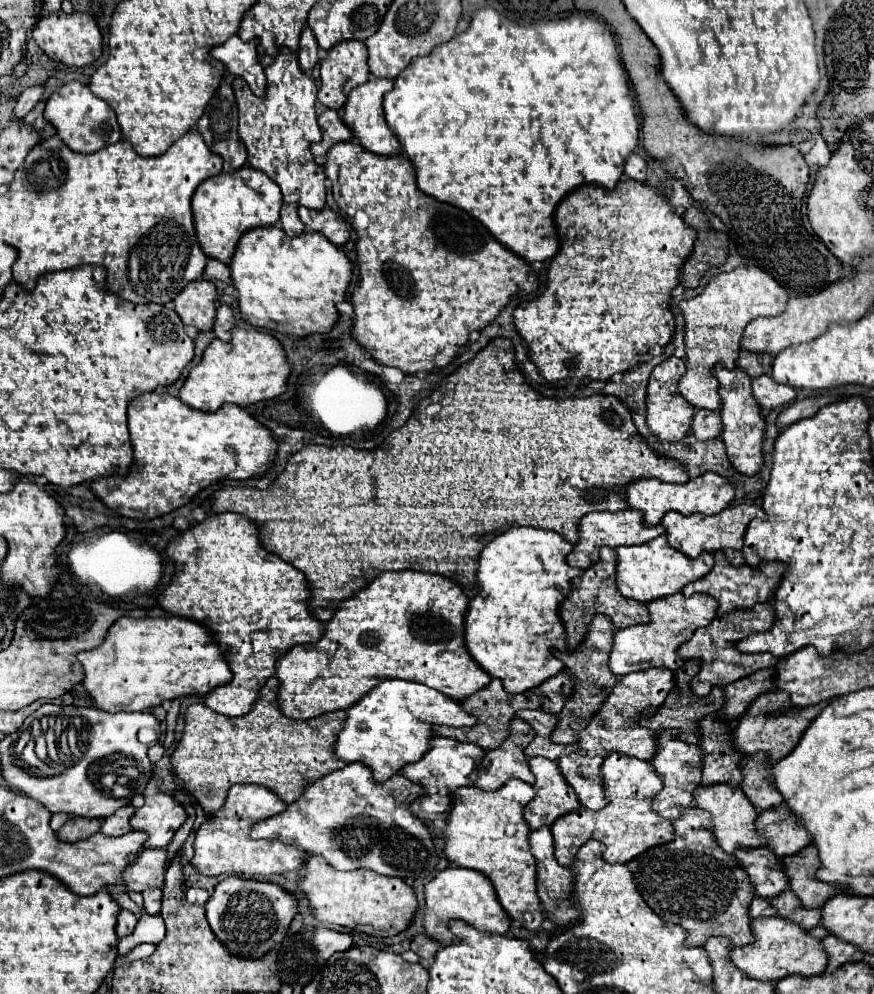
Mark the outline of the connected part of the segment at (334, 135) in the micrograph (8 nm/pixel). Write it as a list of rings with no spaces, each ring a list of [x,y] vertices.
[[[327,109],[323,115],[319,115],[319,127],[323,133],[323,141],[311,145],[313,155],[327,155],[329,147],[333,147],[335,143],[353,139],[353,131],[349,131],[349,127],[345,127],[345,123],[341,123],[339,111]]]

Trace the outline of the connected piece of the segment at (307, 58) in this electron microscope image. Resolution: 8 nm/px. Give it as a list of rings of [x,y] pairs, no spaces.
[[[305,27],[303,35],[301,35],[301,43],[299,43],[299,65],[307,73],[307,71],[315,69],[317,61],[319,61],[319,45],[317,45],[311,29]]]

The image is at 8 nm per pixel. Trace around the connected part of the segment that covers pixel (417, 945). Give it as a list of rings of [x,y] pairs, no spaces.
[[[415,937],[413,939],[413,943],[411,943],[411,949],[415,951],[415,953],[419,953],[421,957],[425,957],[425,959],[429,959],[429,957],[433,957],[435,953],[437,953],[437,943],[435,941],[429,941],[429,939],[423,939],[423,937]]]

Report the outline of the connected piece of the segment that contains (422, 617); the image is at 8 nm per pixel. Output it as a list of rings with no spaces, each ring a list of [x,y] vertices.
[[[419,571],[379,575],[355,597],[343,601],[339,611],[327,623],[321,641],[315,645],[293,647],[285,657],[279,659],[277,679],[281,683],[279,707],[283,715],[307,721],[329,711],[349,709],[353,703],[357,703],[357,699],[363,699],[367,691],[377,687],[377,683],[391,677],[425,683],[457,701],[467,699],[485,687],[491,677],[487,677],[485,671],[481,671],[481,667],[469,659],[469,651],[465,651],[465,607],[469,607],[467,595],[447,577]]]

